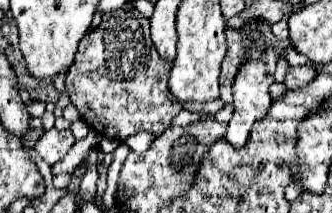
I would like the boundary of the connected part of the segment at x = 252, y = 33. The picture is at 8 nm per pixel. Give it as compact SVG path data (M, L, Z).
M249 19L241 31L235 31L233 27L227 27L227 55L221 65L221 99L225 103L231 103L231 85L241 69L241 65L249 59L259 59L265 53L265 47L275 47L277 37L271 31L271 25L263 19Z

